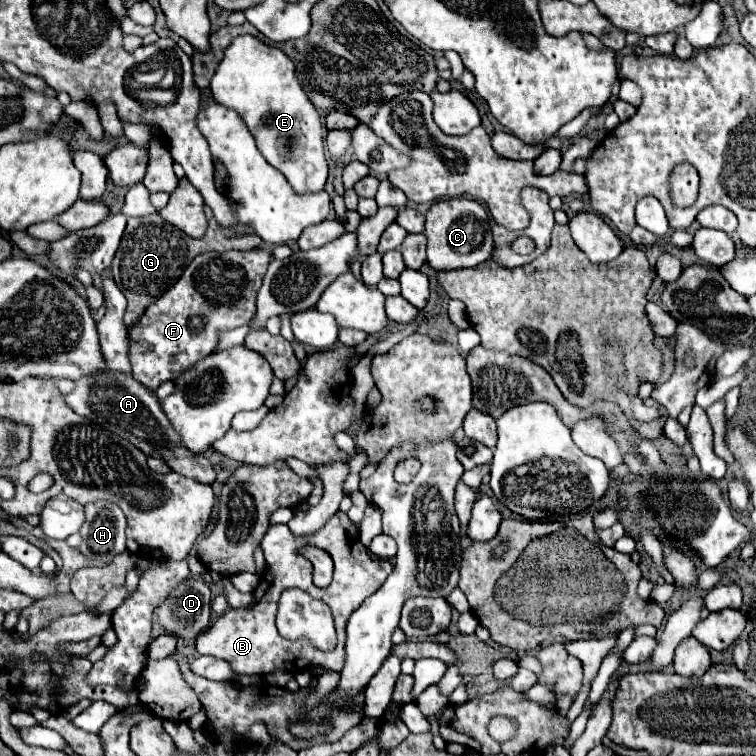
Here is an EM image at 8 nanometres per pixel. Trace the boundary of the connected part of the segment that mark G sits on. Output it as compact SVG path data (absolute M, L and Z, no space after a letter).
M150 214L150 216L142 216L142 218L128 218L128 226L124 232L124 238L120 242L120 248L114 256L112 262L112 276L116 278L116 282L120 282L120 290L124 290L124 296L128 298L128 308L124 314L124 324L130 326L134 324L140 314L144 314L144 310L160 296L164 294L184 272L182 268L188 266L194 256L198 256L200 252L206 250L254 250L260 248L264 244L264 240L257 235L246 235L244 238L224 238L224 234L220 234L220 226L218 222L214 222L214 216L208 216L210 224L208 224L208 232L204 238L200 240L176 240L176 232L170 232L170 224L164 222L158 214Z

